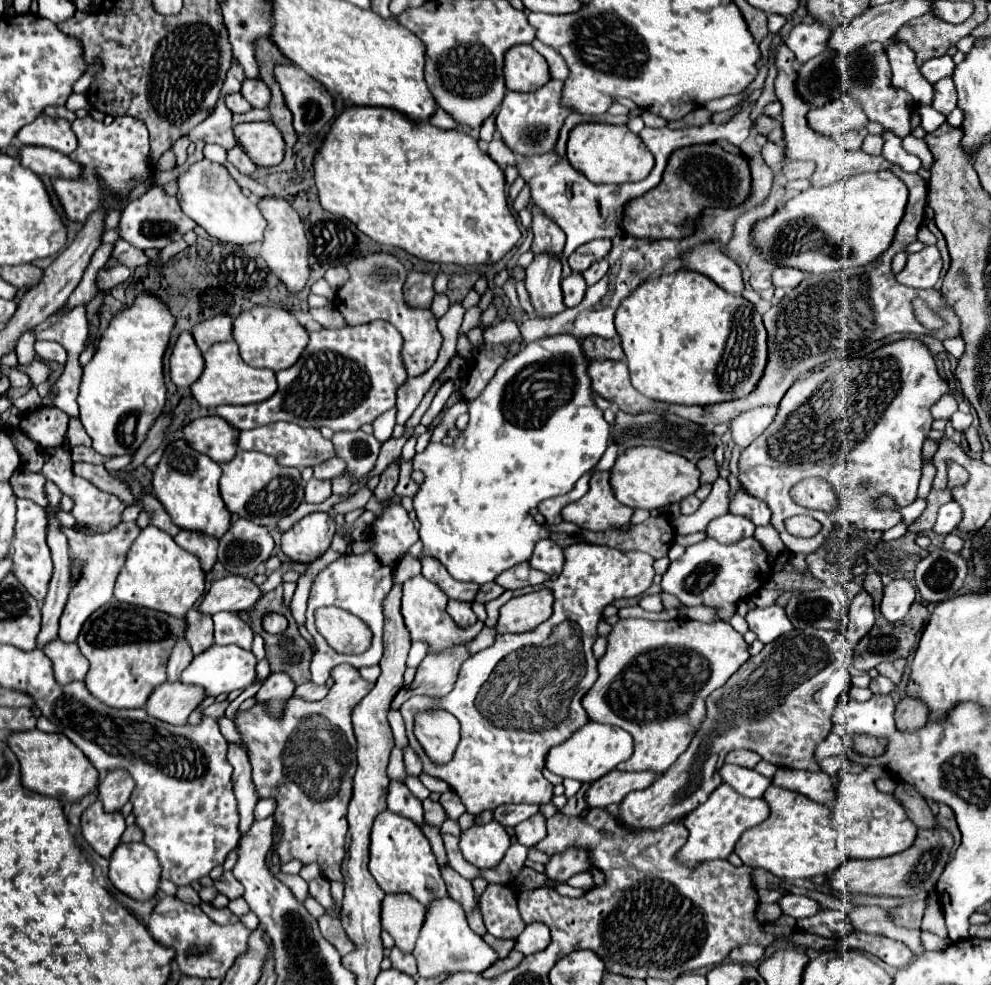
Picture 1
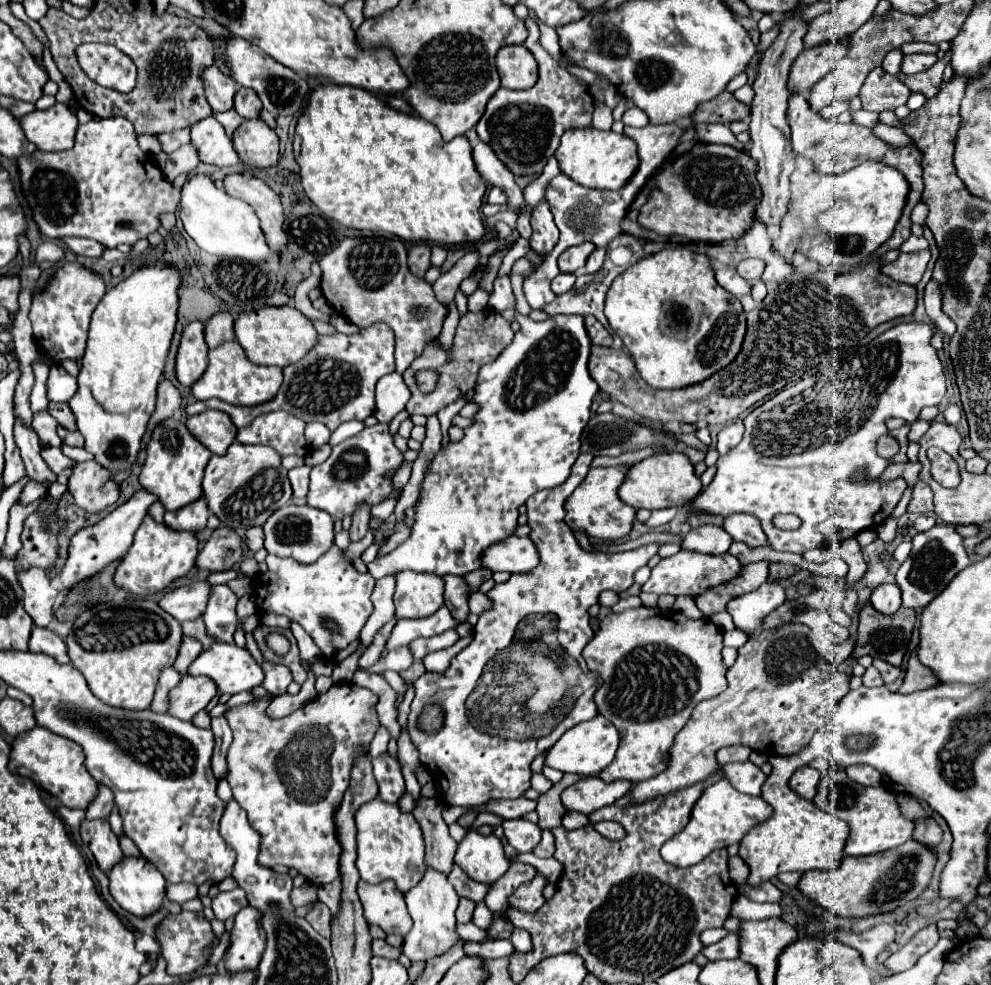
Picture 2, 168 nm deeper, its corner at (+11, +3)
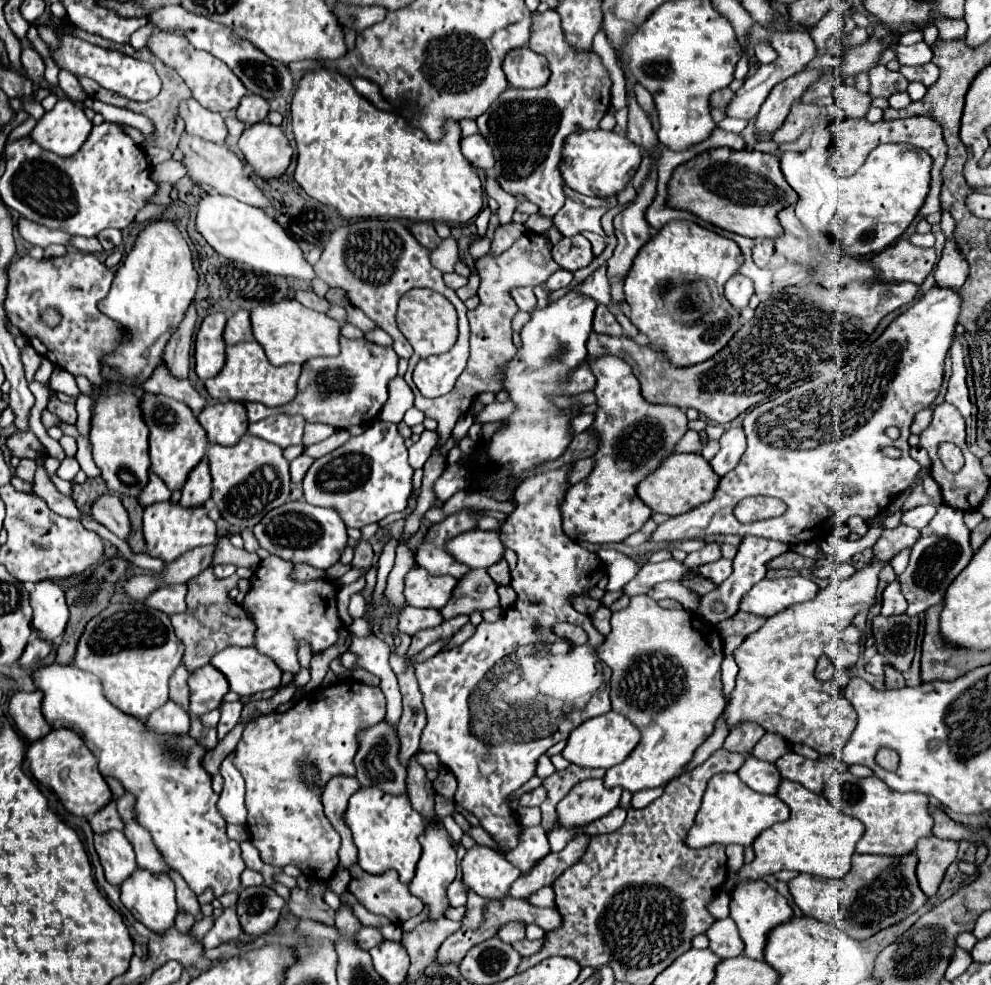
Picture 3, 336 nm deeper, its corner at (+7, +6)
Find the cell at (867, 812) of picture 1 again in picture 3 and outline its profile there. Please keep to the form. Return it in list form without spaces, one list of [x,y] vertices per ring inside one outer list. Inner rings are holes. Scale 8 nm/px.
[[[850,772],[838,774],[824,784],[822,794],[844,814],[854,816],[866,826],[864,836],[856,844],[858,854],[904,856],[916,848],[918,838],[932,834],[932,818],[928,814],[928,796],[916,792],[896,792],[880,778],[856,778]]]

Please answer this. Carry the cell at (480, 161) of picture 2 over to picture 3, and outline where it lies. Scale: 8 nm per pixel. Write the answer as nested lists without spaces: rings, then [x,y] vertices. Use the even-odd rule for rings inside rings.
[[[474,134],[470,138],[462,138],[462,154],[470,160],[470,164],[474,168],[494,168],[494,156],[492,156],[492,148],[488,146],[488,142],[484,142],[484,138],[480,134]]]

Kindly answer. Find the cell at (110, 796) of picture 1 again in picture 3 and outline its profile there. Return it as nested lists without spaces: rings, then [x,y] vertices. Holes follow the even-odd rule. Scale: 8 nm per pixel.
[[[116,800],[108,802],[100,812],[92,814],[90,818],[90,826],[94,832],[102,834],[102,832],[108,832],[108,830],[124,830],[124,822],[120,820],[120,814],[116,810]]]

